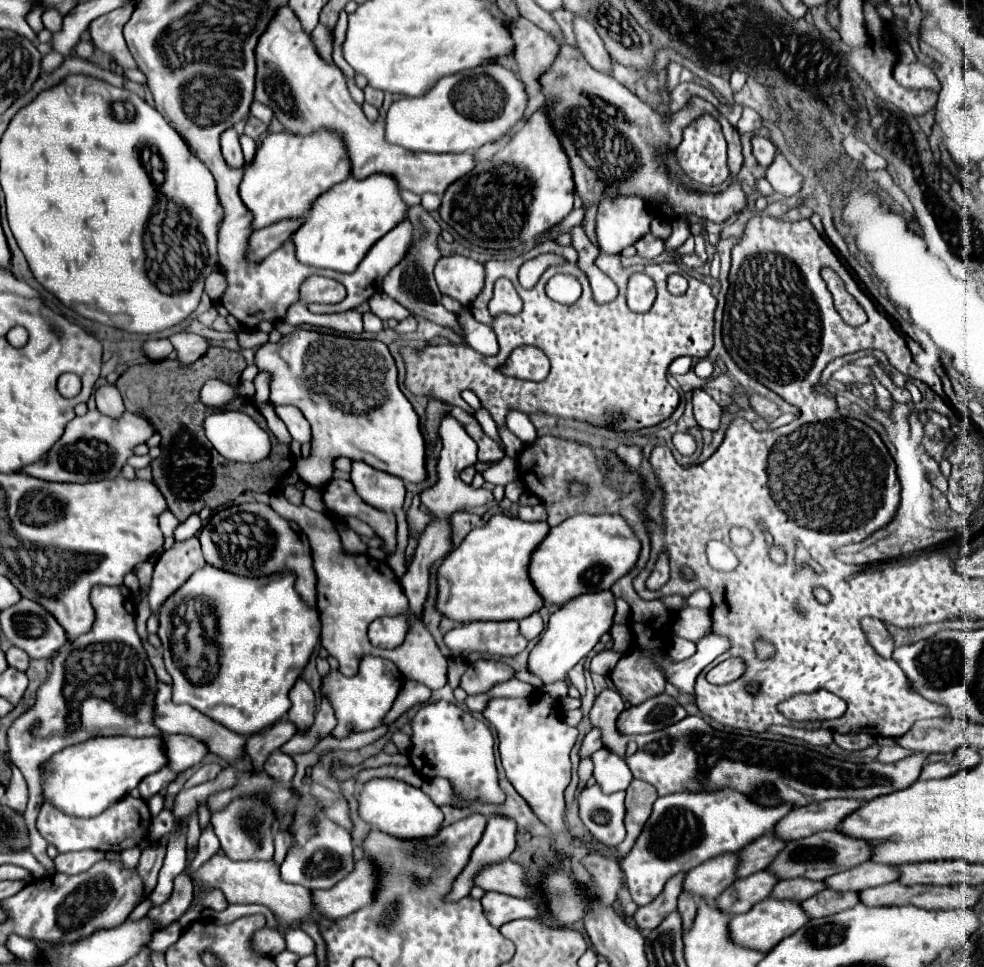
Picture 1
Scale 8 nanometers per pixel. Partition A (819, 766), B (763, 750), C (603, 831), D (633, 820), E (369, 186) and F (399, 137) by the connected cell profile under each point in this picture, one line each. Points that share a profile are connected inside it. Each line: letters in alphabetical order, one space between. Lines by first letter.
A B
C
D
E
F

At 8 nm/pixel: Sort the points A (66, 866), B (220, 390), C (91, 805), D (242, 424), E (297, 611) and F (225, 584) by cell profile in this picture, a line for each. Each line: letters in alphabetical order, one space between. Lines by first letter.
A
B
C
D
E F

